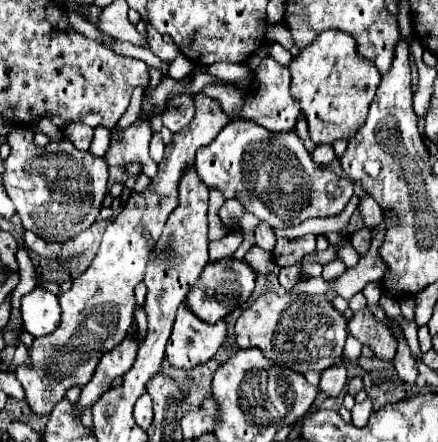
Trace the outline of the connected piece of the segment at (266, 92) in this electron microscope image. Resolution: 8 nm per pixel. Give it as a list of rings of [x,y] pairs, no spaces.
[[[265,58],[253,74],[249,92],[245,96],[245,104],[241,108],[241,118],[249,118],[249,120],[265,126],[267,130],[275,130],[275,132],[293,130],[295,122],[301,114],[301,108],[297,106],[297,100],[291,98],[289,84],[291,84],[291,74],[289,74],[287,66],[281,66],[273,58]]]

